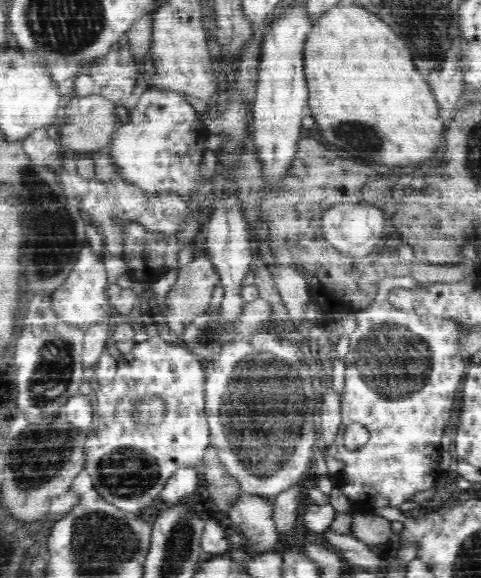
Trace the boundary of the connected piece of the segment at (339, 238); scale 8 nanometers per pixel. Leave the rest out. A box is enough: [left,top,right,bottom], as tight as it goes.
[322,203,384,259]

